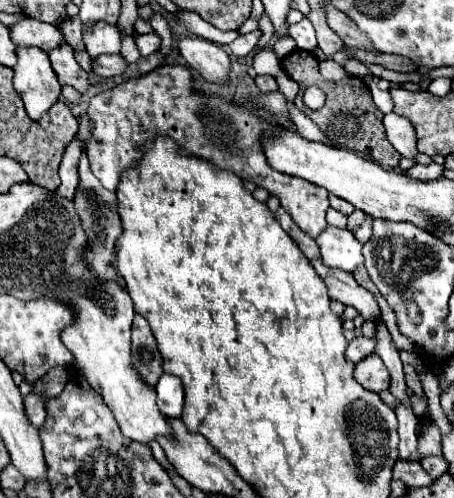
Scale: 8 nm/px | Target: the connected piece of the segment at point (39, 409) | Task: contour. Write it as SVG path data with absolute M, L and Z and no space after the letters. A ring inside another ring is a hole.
M34 390L24 398L24 406L26 406L26 416L28 416L28 420L36 426L36 428L40 428L42 424L44 424L44 420L46 420L46 398L44 396L40 396L40 394L36 394Z

